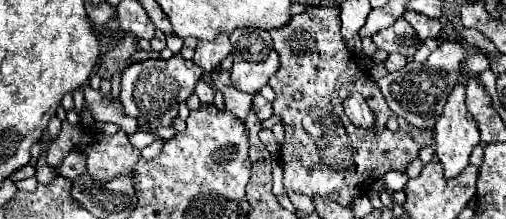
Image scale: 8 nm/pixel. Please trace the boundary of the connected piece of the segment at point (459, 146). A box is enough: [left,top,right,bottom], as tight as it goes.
[434,84,480,180]

